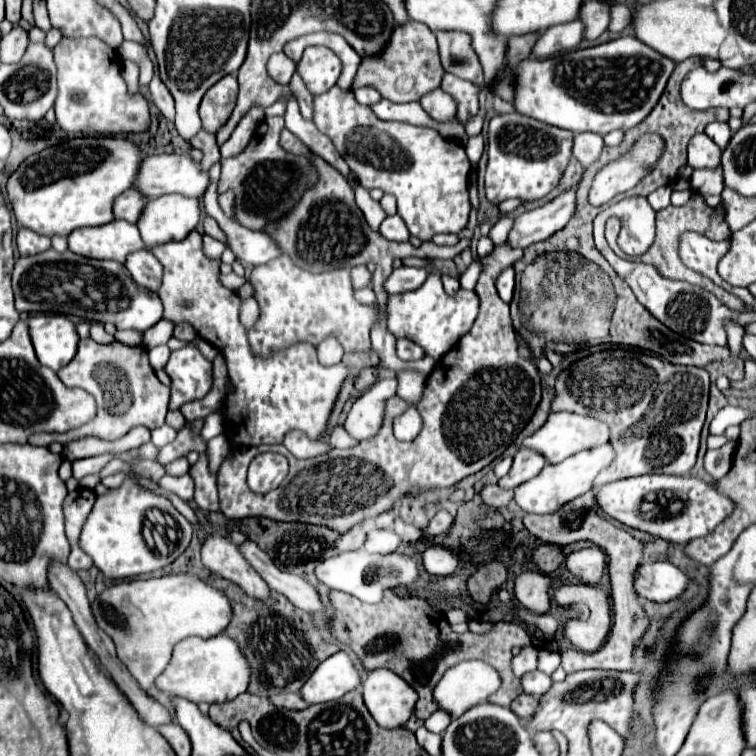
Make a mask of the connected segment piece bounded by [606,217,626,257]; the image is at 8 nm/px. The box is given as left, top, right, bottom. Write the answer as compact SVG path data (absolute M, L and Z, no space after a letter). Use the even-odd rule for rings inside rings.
M616 217L608 219L608 223L606 223L606 239L608 239L610 249L612 249L612 251L614 251L618 257L626 257L626 255L620 251L620 247L616 245L616 237L619 235L620 228L620 220L616 219Z

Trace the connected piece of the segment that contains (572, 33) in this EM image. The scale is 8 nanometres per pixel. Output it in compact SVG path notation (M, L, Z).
M580 19L560 23L560 25L546 29L540 35L540 39L536 41L536 45L532 49L532 55L538 59L548 59L558 53L574 51L580 47L582 39L584 39L584 25Z

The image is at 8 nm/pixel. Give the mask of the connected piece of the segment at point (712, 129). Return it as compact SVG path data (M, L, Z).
M710 123L704 131L720 149L724 149L728 145L728 141L732 139L732 131L728 127L728 123Z

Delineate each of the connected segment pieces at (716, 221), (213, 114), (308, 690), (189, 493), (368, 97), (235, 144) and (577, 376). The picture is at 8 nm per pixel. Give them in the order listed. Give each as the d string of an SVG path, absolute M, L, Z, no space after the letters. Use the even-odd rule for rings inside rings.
M690 201L690 205L684 205L684 207L672 207L672 205L670 205L670 207L660 209L660 211L656 213L656 239L654 239L652 247L650 247L644 255L640 255L640 257L628 257L628 259L634 259L634 261L640 261L640 263L646 263L646 265L656 267L656 271L658 271L662 277L666 277L666 279L686 281L686 283L698 285L698 287L710 291L712 295L716 295L716 297L718 297L722 303L726 303L730 309L738 309L738 307L740 307L740 301L738 301L734 295L730 295L728 291L724 291L722 287L714 285L710 279L702 277L700 273L688 269L688 267L682 263L680 253L678 253L678 245L680 245L682 233L686 233L686 231L702 233L702 235L706 235L706 237L712 239L712 241L722 241L722 239L728 239L728 237L730 237L730 229L728 229L724 217L722 217L722 215L716 215L714 209L710 209L708 205L702 205L702 201Z
M226 75L218 85L212 85L206 91L206 97L200 105L200 119L202 129L208 133L216 133L224 125L224 121L230 117L238 95L238 81L236 75Z
M342 649L316 667L314 675L310 675L300 693L310 705L314 705L336 701L344 697L348 691L356 689L358 685L360 673L354 667L350 653Z
M166 475L160 479L160 485L172 493L176 493L180 499L190 501L194 497L194 481L190 475L182 475L182 477L172 477Z
M358 87L354 89L354 97L362 103L362 105L372 105L374 101L380 101L380 93L372 87Z
M252 107L242 119L240 123L236 125L236 129L232 131L230 139L220 147L220 153L222 157L234 157L238 155L252 139L254 135L254 129L262 123L264 119L264 107Z
M606 349L584 357L556 377L552 411L592 415L610 425L610 443L616 449L616 459L596 477L594 487L646 473L686 475L696 463L708 387L706 369L680 367L664 363L660 357Z

